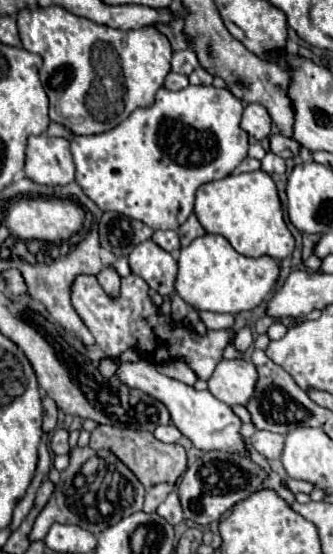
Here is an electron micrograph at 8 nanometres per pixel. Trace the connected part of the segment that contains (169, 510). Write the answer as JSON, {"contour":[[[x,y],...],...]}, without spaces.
{"contour":[[[176,491],[168,495],[168,499],[158,507],[156,513],[158,513],[160,517],[164,517],[170,525],[178,525],[178,523],[184,519],[184,515],[182,515],[182,507],[180,507],[180,501],[178,501]]]}

